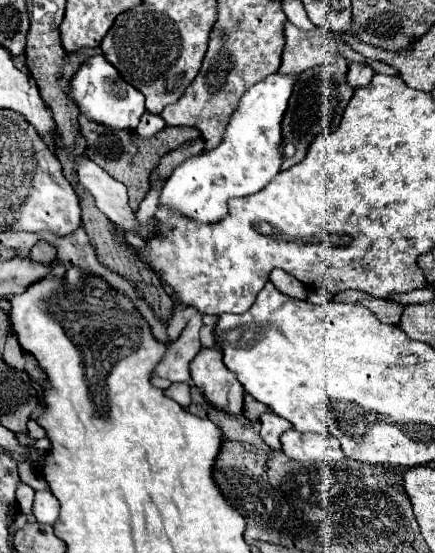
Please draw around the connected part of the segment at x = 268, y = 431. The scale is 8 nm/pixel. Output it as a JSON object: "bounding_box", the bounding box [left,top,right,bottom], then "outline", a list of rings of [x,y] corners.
{"bounding_box":[259,412,291,450],"outline":[[[263,412],[259,416],[261,422],[261,438],[265,440],[265,444],[269,444],[275,450],[281,450],[281,442],[279,436],[291,428],[291,424],[287,424],[287,420],[281,420],[279,416],[275,416],[273,412]]]}

